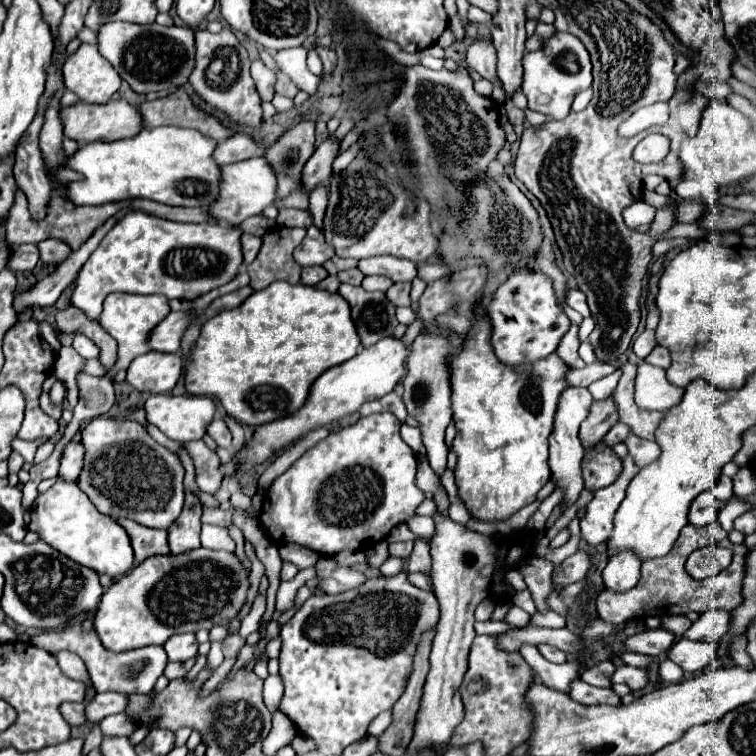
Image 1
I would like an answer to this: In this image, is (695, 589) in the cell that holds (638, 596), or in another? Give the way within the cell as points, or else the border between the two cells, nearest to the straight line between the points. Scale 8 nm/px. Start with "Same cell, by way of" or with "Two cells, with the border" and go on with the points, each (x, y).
Same cell, by way of (666, 587)

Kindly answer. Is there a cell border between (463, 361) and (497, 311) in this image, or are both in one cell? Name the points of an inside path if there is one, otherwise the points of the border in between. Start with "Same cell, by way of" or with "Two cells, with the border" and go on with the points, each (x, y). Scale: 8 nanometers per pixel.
Two cells, with the border (482, 305), (491, 324), (490, 342), (493, 353), (506, 366), (532, 365), (555, 353)

